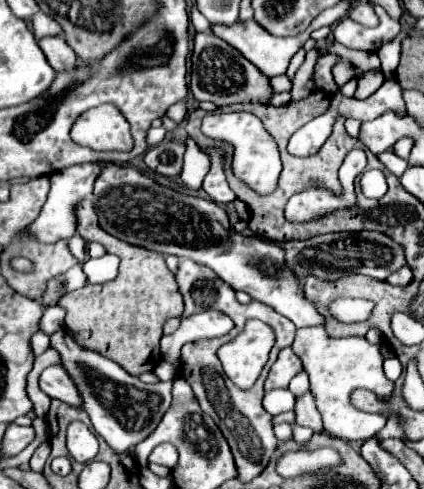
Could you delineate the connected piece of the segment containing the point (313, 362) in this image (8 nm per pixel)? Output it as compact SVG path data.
M323 326L299 328L295 332L293 352L301 358L305 372L309 374L311 392L315 396L317 410L323 416L325 432L341 440L367 440L375 436L387 422L383 414L369 414L351 404L351 392L357 388L371 390L379 400L389 402L393 394L393 382L383 372L381 346L369 344L365 338L329 338Z

